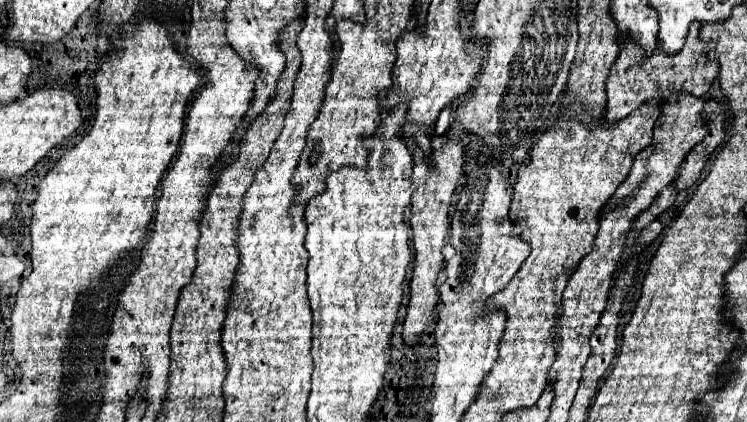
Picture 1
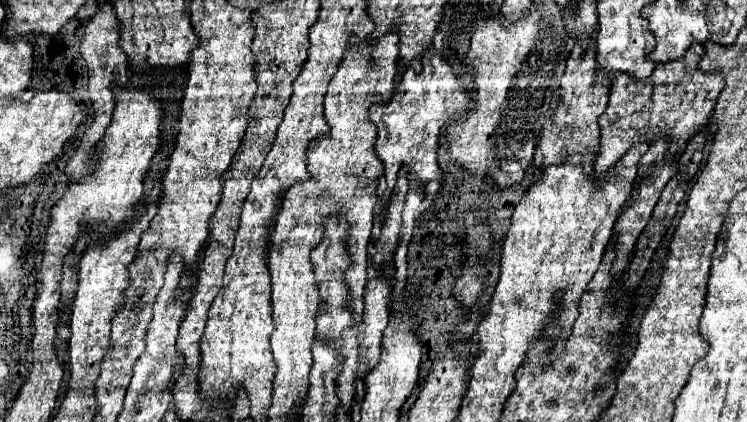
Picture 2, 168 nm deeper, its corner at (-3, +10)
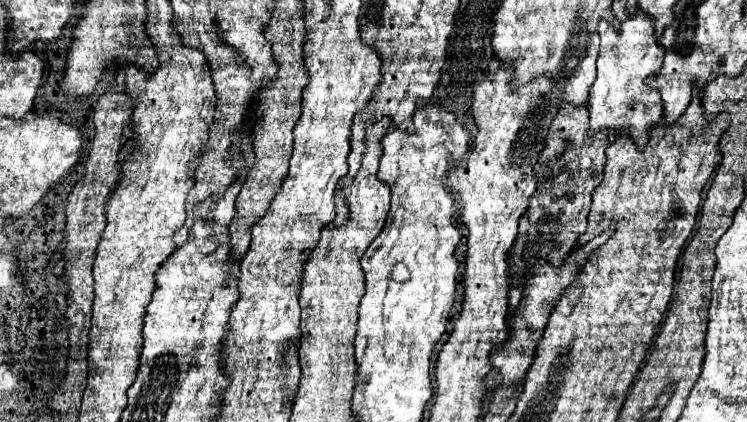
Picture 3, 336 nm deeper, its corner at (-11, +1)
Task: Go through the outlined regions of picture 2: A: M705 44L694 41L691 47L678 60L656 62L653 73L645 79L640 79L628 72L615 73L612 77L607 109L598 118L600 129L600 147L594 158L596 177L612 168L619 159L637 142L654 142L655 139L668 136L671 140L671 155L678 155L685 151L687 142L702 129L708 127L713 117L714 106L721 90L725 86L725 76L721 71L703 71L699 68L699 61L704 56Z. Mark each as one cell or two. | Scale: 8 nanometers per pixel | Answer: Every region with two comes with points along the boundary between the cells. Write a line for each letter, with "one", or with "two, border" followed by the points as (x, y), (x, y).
A: one

